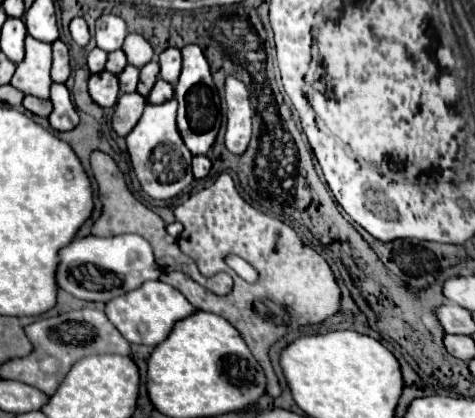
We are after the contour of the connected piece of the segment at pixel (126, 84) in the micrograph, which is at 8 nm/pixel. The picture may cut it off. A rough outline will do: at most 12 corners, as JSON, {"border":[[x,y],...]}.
{"border":[[125,67],[119,73],[121,91],[133,93],[139,83],[139,67]]}

